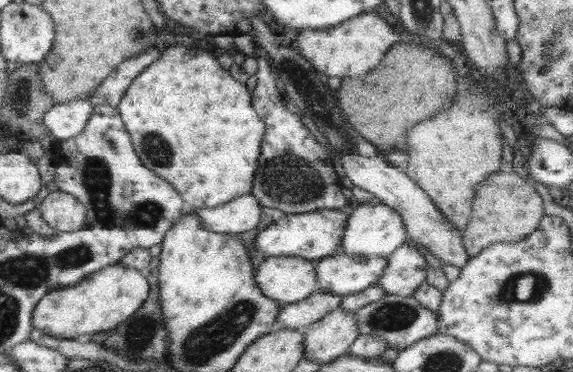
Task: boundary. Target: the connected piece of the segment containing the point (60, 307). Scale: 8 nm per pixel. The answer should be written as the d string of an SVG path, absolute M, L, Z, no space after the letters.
M122 263L113 264L104 267L102 270L91 274L83 279L75 286L67 286L63 289L50 291L45 297L41 298L38 306L34 311L34 328L41 329L45 334L61 339L77 339L79 335L89 335L101 333L101 331L109 331L113 327L117 327L119 323L126 322L137 309L143 307L143 303L149 299L151 295L151 283L147 281L145 273L127 267Z

